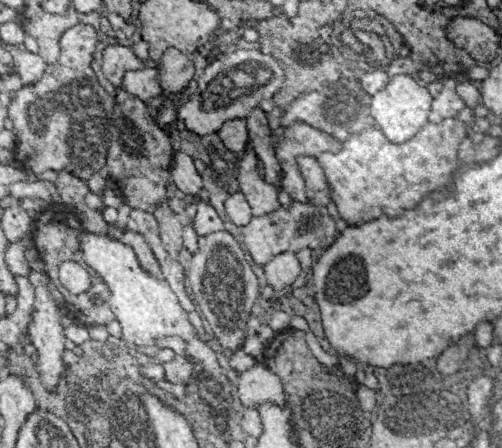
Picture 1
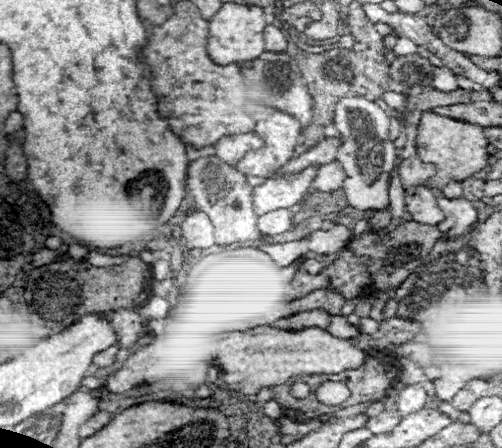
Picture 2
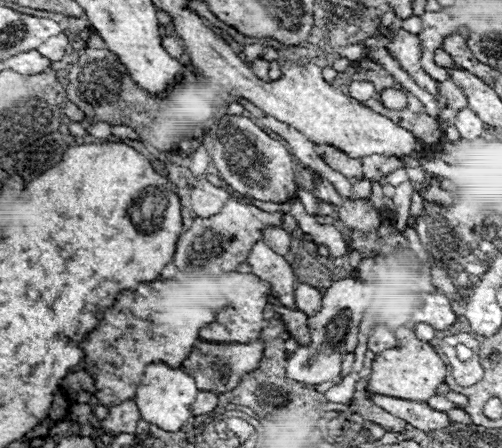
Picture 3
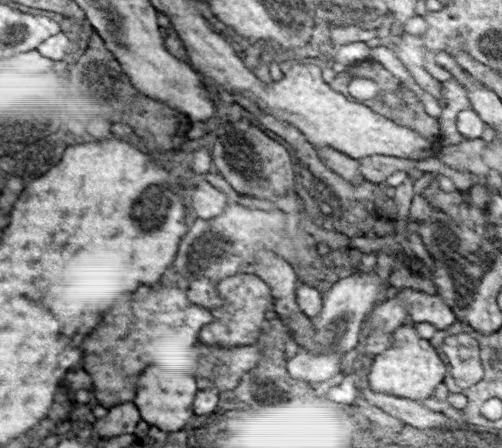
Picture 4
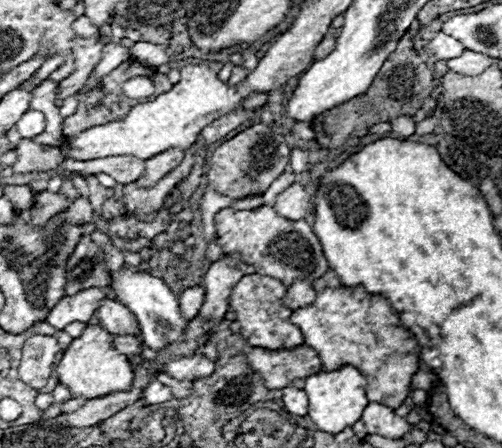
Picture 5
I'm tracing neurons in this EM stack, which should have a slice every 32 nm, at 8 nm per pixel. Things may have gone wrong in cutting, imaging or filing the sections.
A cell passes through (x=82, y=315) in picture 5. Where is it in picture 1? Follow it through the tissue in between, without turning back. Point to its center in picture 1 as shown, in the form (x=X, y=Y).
(x=116, y=59)

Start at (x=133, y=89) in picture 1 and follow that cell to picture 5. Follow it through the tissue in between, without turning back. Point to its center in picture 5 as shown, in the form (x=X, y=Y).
(x=119, y=321)

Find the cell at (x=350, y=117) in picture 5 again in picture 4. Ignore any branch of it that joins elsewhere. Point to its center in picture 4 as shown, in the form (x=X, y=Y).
(x=97, y=85)

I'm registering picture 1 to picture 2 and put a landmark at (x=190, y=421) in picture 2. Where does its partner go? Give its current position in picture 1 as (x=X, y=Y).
(x=146, y=401)

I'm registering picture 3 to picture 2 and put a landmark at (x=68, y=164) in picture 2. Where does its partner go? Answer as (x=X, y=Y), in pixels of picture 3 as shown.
(x=60, y=209)

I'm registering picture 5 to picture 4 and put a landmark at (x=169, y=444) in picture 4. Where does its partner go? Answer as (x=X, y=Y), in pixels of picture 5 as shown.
(x=332, y=444)

